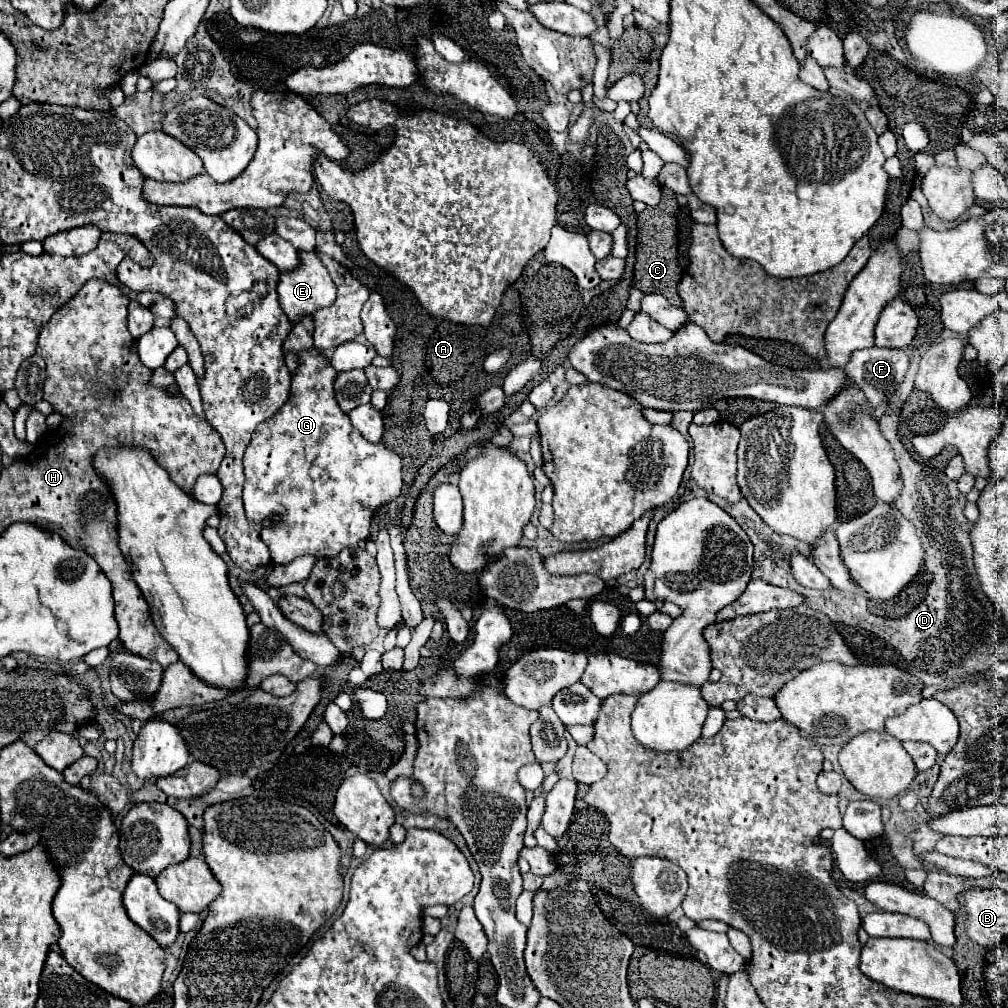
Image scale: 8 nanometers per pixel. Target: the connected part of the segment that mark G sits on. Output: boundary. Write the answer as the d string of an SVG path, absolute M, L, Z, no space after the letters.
M313 349L301 353L299 369L291 381L289 401L277 411L277 417L257 425L257 433L253 433L245 451L243 505L247 519L259 523L271 513L281 517L281 523L261 529L261 539L269 547L273 563L291 563L301 555L335 557L345 547L357 547L359 541L369 537L373 511L401 493L401 457L383 443L369 443L361 433L353 431L349 417L337 405L333 393L335 377L337 371L321 351Z

